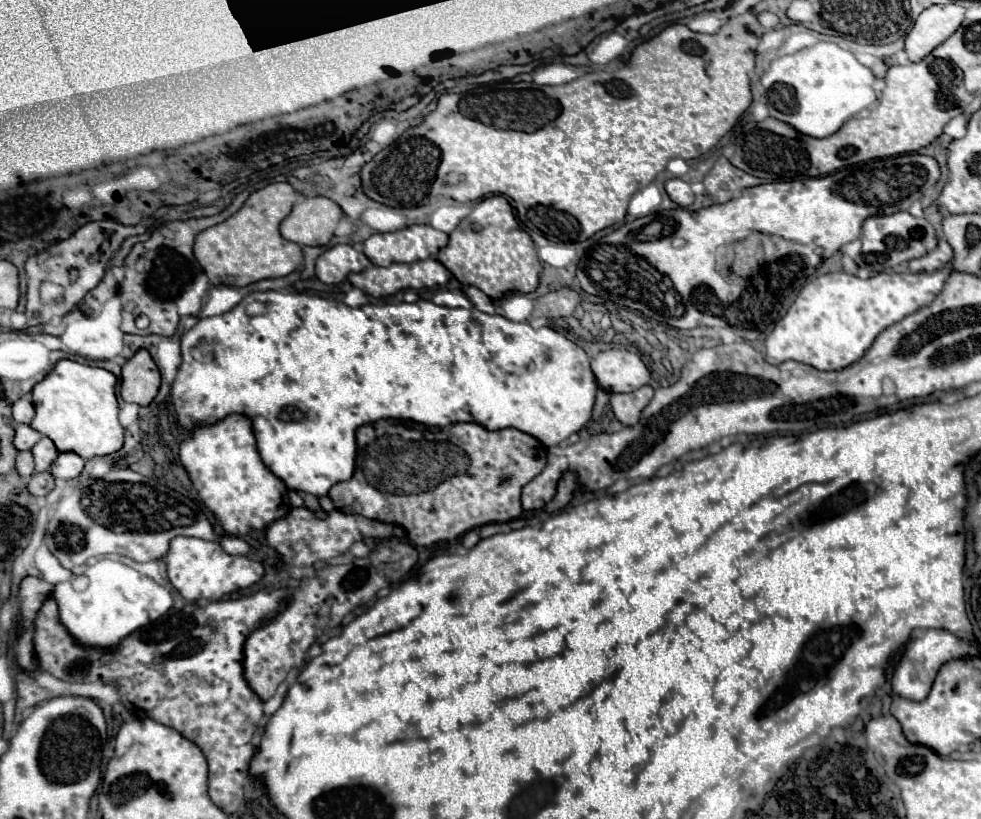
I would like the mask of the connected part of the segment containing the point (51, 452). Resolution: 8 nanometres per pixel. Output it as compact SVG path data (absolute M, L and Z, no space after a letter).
M43 437L43 439L31 449L31 453L33 453L33 459L35 459L35 471L49 471L51 463L53 463L53 461L57 459L57 455L59 455L55 443L53 443L51 439L47 439L47 437Z

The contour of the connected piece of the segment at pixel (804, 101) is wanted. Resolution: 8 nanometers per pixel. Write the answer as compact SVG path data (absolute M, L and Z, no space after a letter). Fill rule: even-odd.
M817 43L771 61L761 83L767 89L771 117L789 123L799 133L815 139L837 133L845 121L877 99L873 91L873 73L863 67L851 51L845 51L835 43Z

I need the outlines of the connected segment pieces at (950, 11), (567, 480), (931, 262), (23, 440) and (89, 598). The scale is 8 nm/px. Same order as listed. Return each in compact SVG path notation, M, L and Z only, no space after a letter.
M959 3L933 5L925 9L905 37L905 51L909 61L921 61L947 37L951 37L963 23L963 15L965 7Z
M565 473L561 483L559 483L559 489L557 489L557 495L553 497L553 501L547 505L547 511L557 511L561 507L565 507L573 495L573 491L577 489L577 477L575 473Z
M945 241L939 243L939 247L931 253L927 253L921 259L913 259L909 261L909 271L913 273L921 273L921 271L937 271L943 269L945 265L949 265L951 261L951 253L949 253L949 245Z
M15 425L15 439L13 439L13 445L15 445L17 451L31 449L39 439L41 439L41 433L37 433L35 429L31 429L29 425Z
M89 557L80 568L82 574L74 574L69 581L55 585L53 597L59 605L61 623L69 635L81 643L81 647L113 651L117 649L117 643L125 639L125 635L131 635L133 631L157 621L173 605L173 597L165 587L121 561L98 561L97 557Z

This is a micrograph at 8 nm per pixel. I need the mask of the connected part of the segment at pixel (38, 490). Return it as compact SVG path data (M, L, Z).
M35 473L27 487L29 487L29 493L35 497L47 495L53 489L53 477L49 473Z

